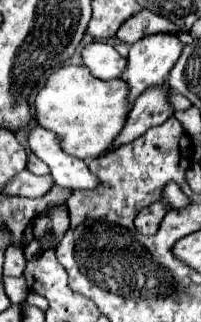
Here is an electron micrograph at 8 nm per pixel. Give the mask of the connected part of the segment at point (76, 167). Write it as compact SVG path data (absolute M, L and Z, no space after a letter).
M35 127L29 133L29 147L43 163L49 165L55 185L67 187L71 191L99 187L99 179L89 171L87 163L83 159L67 155L59 145L59 137L55 137L55 133L43 127Z

